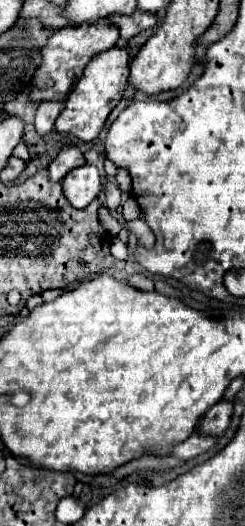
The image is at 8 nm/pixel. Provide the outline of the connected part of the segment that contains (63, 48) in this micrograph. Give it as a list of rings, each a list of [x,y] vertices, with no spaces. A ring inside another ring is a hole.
[[[101,19],[101,23],[89,23],[89,27],[65,27],[65,29],[57,29],[51,37],[49,37],[49,45],[41,49],[43,55],[43,63],[37,69],[35,77],[33,77],[33,91],[31,91],[31,101],[33,103],[43,103],[43,101],[63,101],[69,91],[73,89],[73,85],[77,83],[77,79],[83,75],[85,65],[101,51],[107,51],[111,47],[115,47],[119,39],[117,27],[113,27],[111,23],[107,23],[105,19]]]

